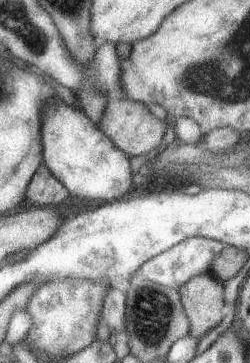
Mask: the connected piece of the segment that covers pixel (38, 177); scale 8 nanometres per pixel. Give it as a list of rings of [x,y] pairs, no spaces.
[[[43,162],[39,163],[29,180],[25,197],[39,207],[59,205],[68,195],[67,189],[55,179]]]

